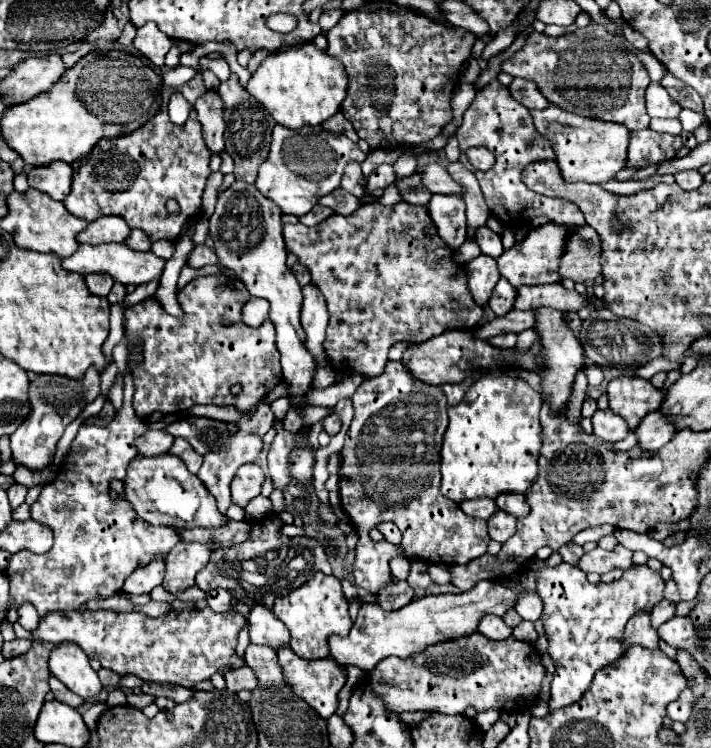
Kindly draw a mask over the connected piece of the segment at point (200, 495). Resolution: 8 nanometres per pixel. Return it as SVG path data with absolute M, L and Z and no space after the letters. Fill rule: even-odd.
M161 454L155 458L137 456L131 460L125 476L125 498L133 510L155 526L171 528L221 528L227 524L227 516L217 510L215 498L203 486L203 482L191 474L181 460L173 454Z

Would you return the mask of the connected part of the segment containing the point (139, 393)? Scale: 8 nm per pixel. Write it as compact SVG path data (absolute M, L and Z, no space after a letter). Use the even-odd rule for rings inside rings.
M199 276L177 292L177 302L185 312L183 320L177 320L171 314L167 314L165 308L155 298L147 298L125 310L125 336L129 340L129 356L135 352L135 348L139 348L143 356L143 360L131 370L133 384L135 384L133 408L137 416L145 418L151 412L179 414L195 404L217 404L217 406L233 404L249 412L269 390L275 388L275 384L281 382L281 366L275 348L275 328L271 320L265 320L259 328L247 326L243 322L241 310L249 298L251 296L249 292L245 292L245 286L237 284L231 278ZM133 340L141 340L141 344L135 346ZM235 382L243 386L243 392L237 396L231 394L231 386Z

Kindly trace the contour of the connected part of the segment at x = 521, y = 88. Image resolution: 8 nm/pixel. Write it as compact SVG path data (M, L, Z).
M513 78L513 82L509 84L509 92L525 108L547 108L547 104L549 104L545 100L545 96L541 96L541 92L537 92L537 84L533 84L529 80Z

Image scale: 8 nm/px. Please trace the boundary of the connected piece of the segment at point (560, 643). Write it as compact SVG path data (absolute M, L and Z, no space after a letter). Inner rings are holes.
M559 564L537 574L537 594L543 600L541 622L549 638L549 654L557 666L551 682L549 712L577 702L589 688L595 672L613 664L623 652L621 632L637 610L653 608L665 590L665 580L647 564L633 564L617 582L589 584L585 572L573 564Z

